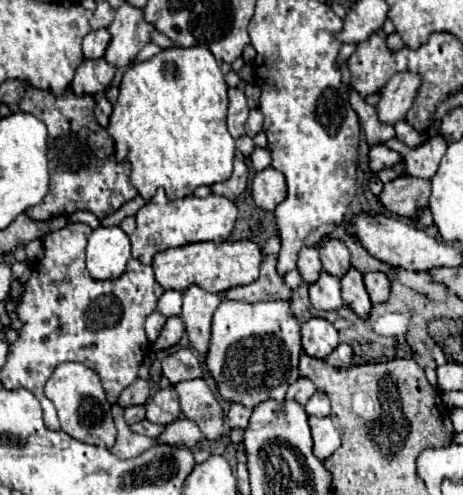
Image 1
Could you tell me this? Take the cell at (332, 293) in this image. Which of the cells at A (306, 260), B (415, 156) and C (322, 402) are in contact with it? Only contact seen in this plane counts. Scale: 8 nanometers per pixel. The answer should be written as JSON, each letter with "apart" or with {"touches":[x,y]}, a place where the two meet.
{"A":{"touches":[317,279]},"B":"apart","C":"apart"}

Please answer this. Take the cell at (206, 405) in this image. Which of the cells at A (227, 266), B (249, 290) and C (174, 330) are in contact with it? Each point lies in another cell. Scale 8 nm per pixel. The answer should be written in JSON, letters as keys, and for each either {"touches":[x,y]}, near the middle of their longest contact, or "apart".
{"A":"apart","B":"apart","C":"apart"}

